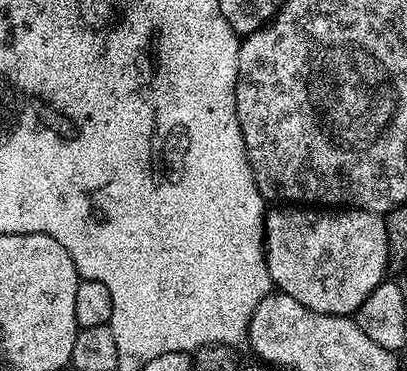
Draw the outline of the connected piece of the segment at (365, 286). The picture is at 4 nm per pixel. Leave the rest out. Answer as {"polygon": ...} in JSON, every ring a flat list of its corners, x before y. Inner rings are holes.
{"polygon":[[279,208,266,217,266,264,271,284,316,313,353,316,388,275,385,218,357,209]]}

